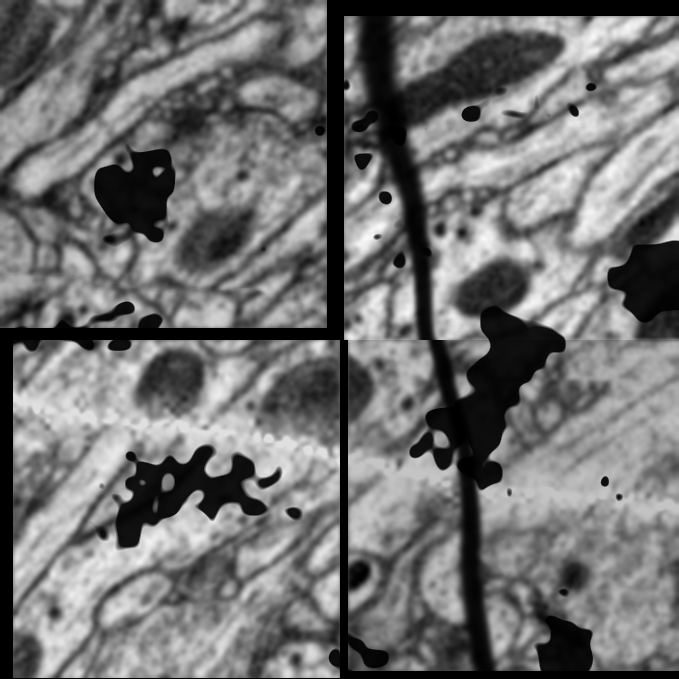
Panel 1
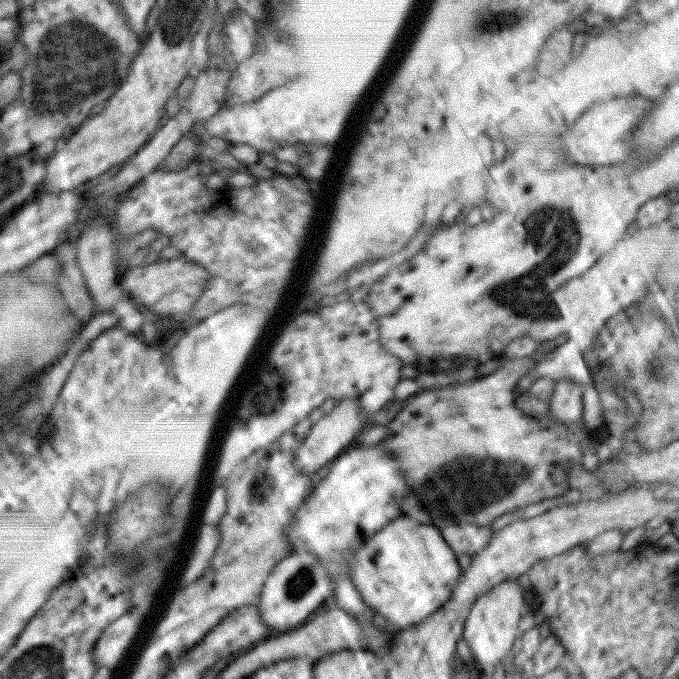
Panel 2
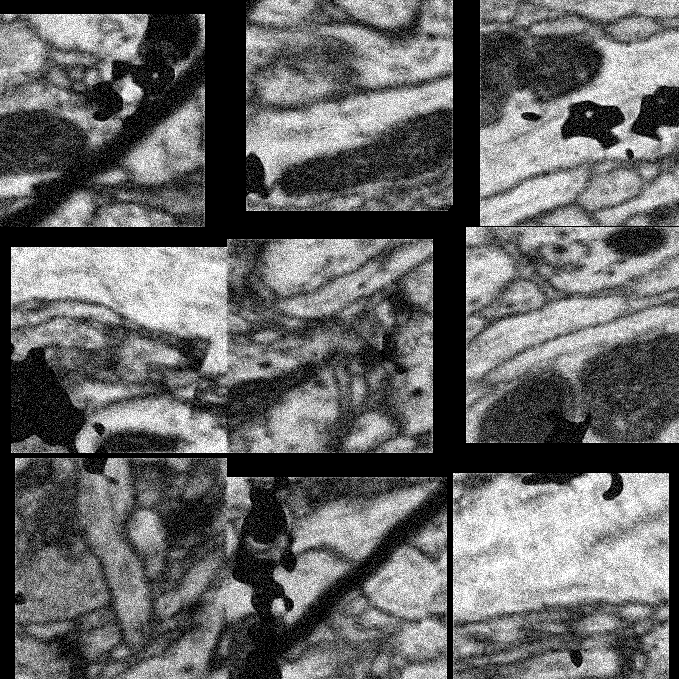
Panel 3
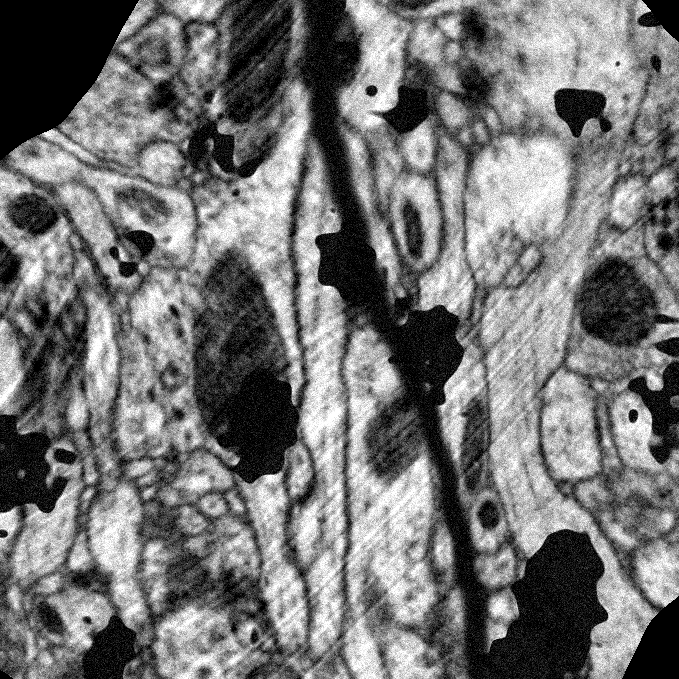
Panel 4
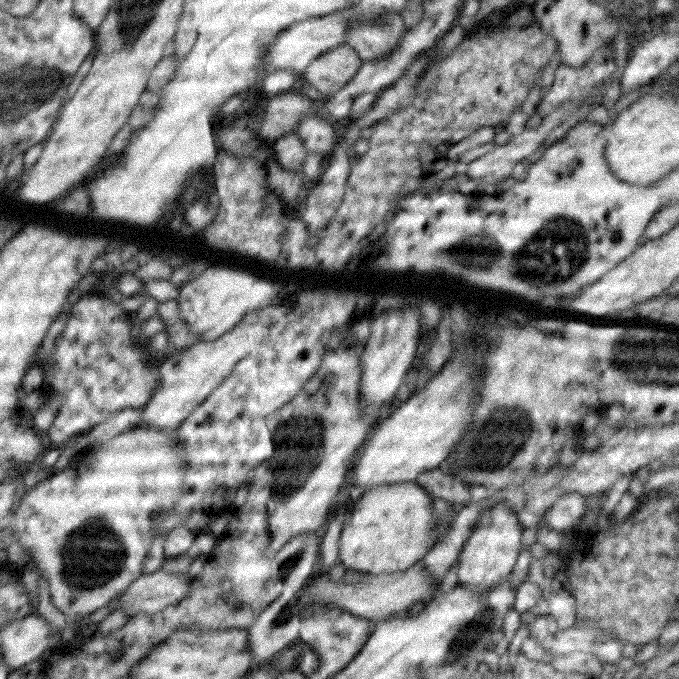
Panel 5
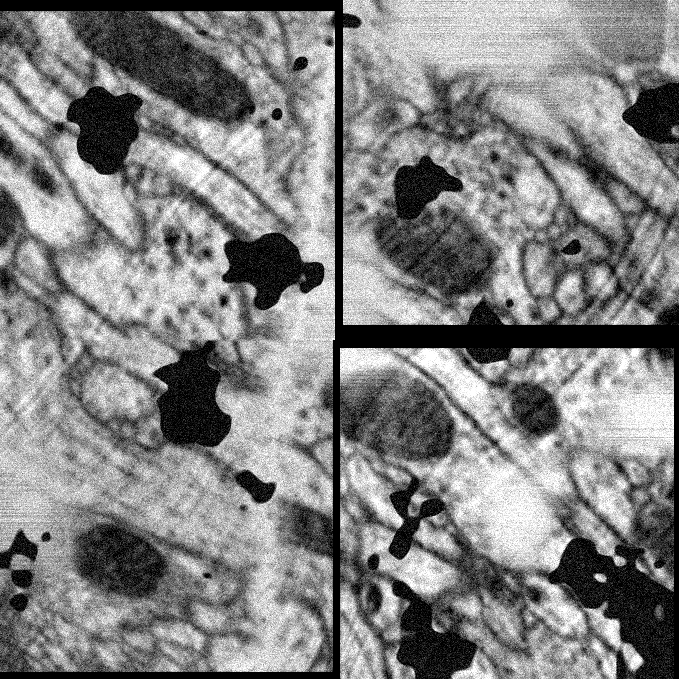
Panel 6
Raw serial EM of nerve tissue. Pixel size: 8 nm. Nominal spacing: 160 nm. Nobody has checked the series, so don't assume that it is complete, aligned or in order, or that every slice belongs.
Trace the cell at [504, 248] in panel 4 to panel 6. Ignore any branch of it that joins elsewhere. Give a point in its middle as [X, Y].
[107, 393]

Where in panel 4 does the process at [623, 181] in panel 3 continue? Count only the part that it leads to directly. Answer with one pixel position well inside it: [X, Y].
[161, 163]

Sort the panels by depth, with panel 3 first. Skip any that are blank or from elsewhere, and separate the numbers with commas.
3, 5, 2, 1, 6, 4

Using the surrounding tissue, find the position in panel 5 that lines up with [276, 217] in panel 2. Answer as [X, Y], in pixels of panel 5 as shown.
[227, 187]

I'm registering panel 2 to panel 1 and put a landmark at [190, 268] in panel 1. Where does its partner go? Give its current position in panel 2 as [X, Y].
[255, 315]

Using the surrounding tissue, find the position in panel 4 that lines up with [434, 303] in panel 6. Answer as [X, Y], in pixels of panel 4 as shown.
[302, 397]

